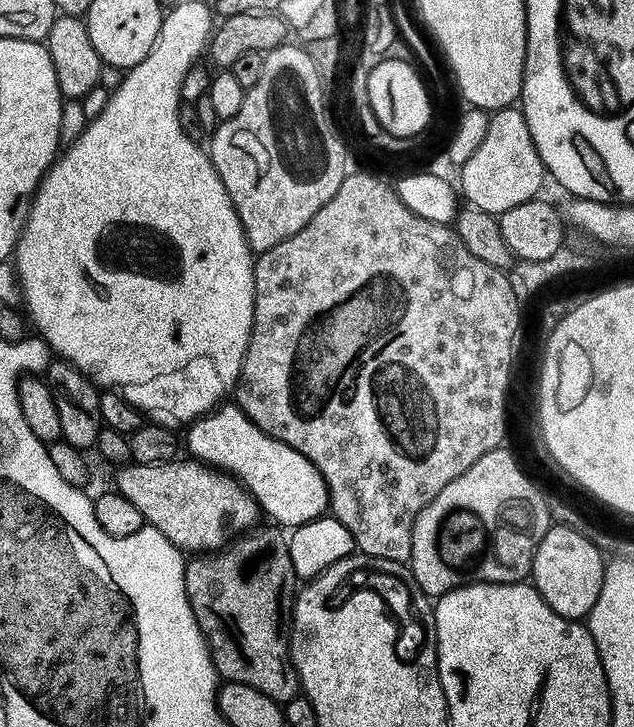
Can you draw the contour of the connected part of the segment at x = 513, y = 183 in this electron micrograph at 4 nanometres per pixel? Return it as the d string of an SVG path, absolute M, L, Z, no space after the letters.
M519 107L498 108L491 113L482 146L470 154L459 172L458 188L463 199L465 196L471 207L482 211L499 214L541 195L540 187L546 181L546 169Z

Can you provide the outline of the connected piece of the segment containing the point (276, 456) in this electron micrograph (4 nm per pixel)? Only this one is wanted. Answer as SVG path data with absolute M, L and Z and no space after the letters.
M221 403L208 415L187 425L186 432L187 455L235 476L256 499L259 511L272 519L269 521L291 530L329 511L328 487L317 468L302 454L298 454L298 450L278 442L254 426L239 404Z

